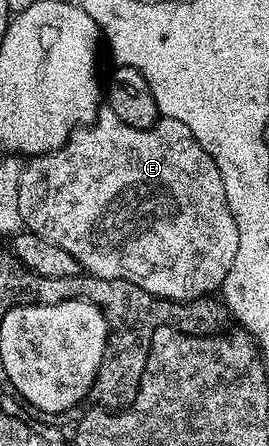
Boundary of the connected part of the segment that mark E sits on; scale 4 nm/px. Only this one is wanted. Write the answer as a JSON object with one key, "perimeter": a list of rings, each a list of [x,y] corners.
{"perimeter":[[[106,107],[100,108],[95,121],[87,127],[77,129],[70,140],[55,153],[38,153],[23,162],[18,179],[18,211],[27,232],[42,235],[42,239],[58,243],[62,251],[70,251],[85,274],[102,279],[126,279],[126,283],[134,283],[142,287],[142,291],[150,291],[150,295],[171,301],[193,301],[215,294],[223,286],[230,267],[234,267],[234,255],[238,255],[238,223],[234,223],[234,215],[230,215],[230,203],[226,203],[226,187],[222,183],[222,175],[202,143],[190,135],[190,127],[169,117],[161,117],[150,129],[135,129],[122,123],[114,111]]]}

